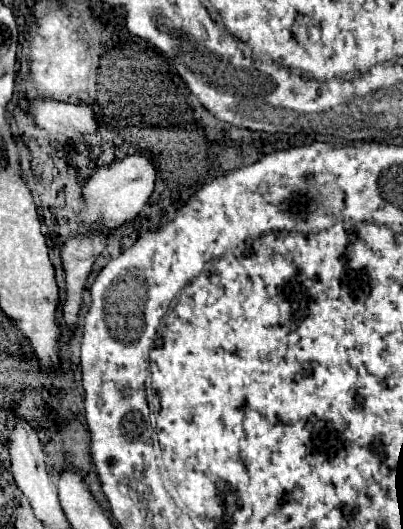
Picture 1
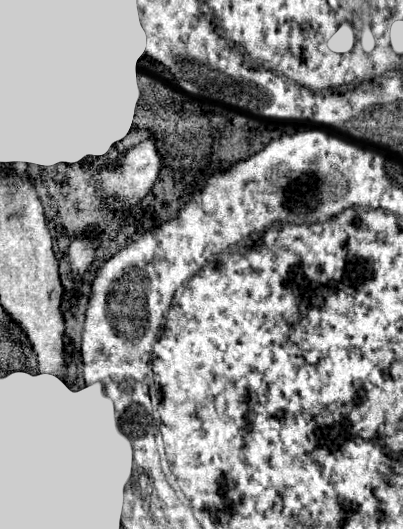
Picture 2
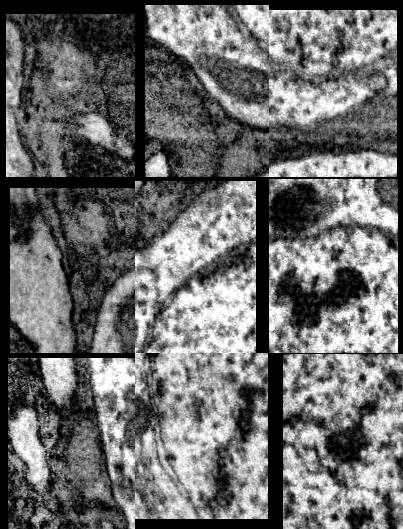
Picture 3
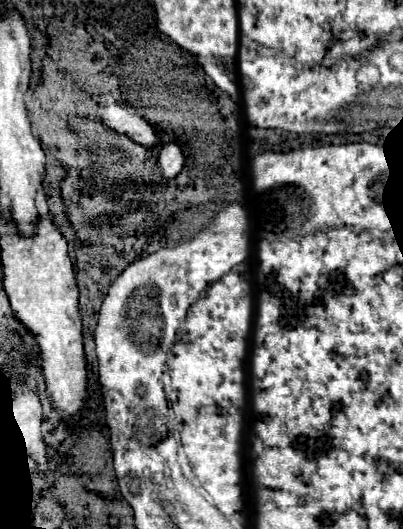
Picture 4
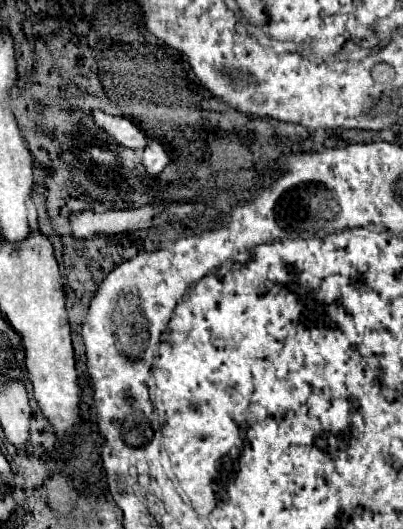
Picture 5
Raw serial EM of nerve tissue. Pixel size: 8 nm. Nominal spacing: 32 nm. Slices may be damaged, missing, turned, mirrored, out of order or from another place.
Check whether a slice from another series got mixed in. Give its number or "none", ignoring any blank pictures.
none

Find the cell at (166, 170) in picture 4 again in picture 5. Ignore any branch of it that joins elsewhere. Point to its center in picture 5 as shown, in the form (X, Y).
(156, 159)

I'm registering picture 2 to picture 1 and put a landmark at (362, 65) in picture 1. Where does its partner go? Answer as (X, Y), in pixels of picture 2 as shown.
(357, 82)

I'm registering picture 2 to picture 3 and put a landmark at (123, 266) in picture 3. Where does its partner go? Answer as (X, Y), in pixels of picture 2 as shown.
(115, 248)

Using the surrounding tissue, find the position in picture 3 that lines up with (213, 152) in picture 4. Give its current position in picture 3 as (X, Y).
(202, 159)

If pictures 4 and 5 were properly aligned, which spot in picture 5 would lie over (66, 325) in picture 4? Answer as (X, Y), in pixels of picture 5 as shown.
(53, 326)

